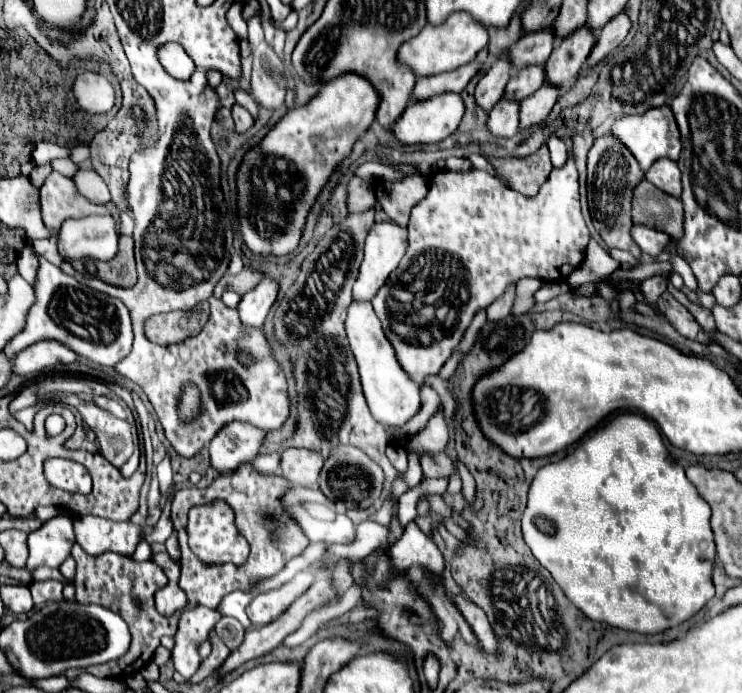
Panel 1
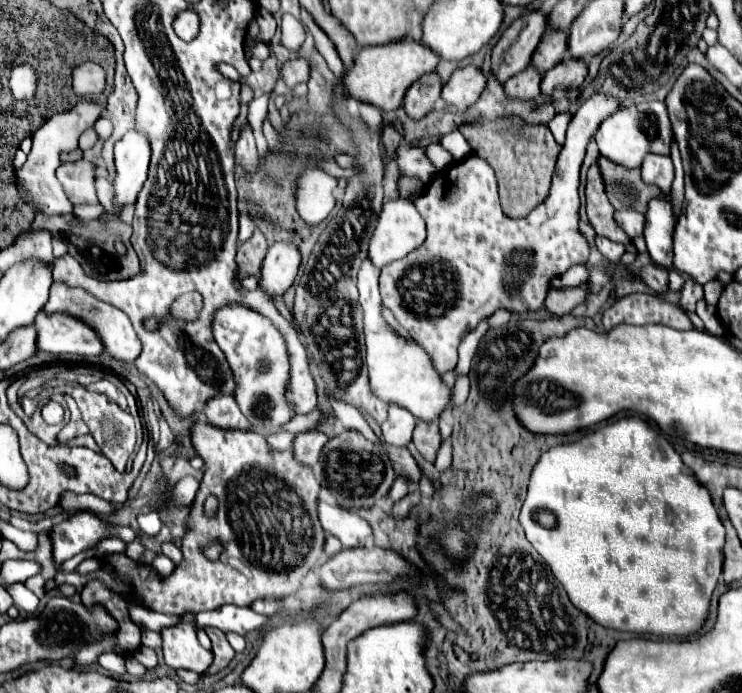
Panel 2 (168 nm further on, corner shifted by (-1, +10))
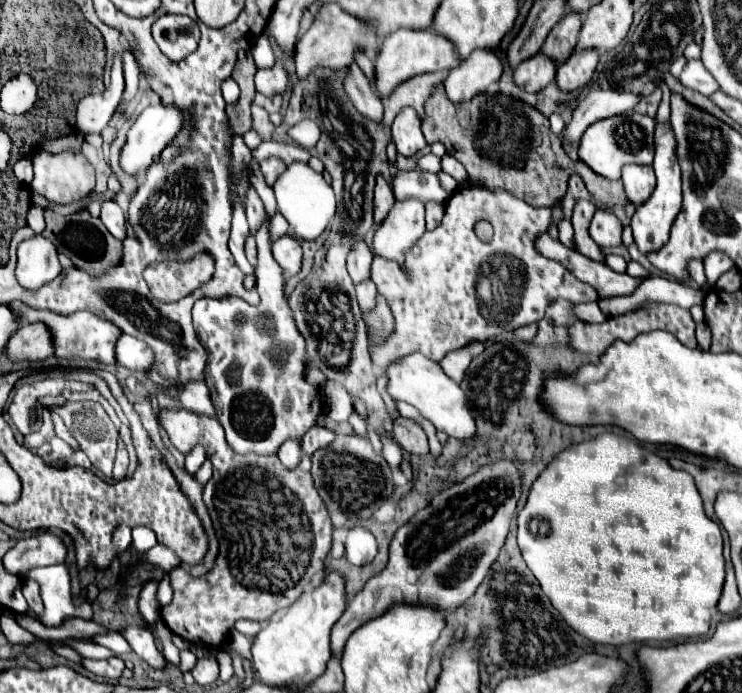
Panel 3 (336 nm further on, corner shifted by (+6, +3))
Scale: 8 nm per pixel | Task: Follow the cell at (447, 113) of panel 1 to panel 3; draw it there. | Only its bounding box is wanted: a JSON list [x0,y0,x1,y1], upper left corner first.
[445,50,503,102]

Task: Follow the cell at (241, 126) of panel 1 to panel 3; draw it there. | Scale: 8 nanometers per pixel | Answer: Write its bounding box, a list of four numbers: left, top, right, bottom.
[245,188,265,234]

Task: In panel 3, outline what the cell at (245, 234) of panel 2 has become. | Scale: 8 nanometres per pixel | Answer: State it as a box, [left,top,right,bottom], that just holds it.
[251,34,275,68]

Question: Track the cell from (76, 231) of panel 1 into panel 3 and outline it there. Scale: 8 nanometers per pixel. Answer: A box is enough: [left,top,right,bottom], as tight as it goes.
[121,102,185,176]

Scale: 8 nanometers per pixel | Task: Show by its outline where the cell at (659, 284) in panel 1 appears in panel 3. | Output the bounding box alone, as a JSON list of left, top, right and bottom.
[631,124,681,254]

